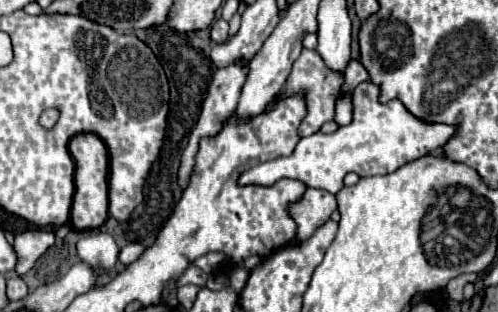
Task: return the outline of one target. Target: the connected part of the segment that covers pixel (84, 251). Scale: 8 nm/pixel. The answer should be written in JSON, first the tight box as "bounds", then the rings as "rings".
{"bounds":[78,233,118,269],"rings":[[[88,233],[78,243],[78,257],[94,269],[112,269],[118,261],[118,245],[110,233]]]}

